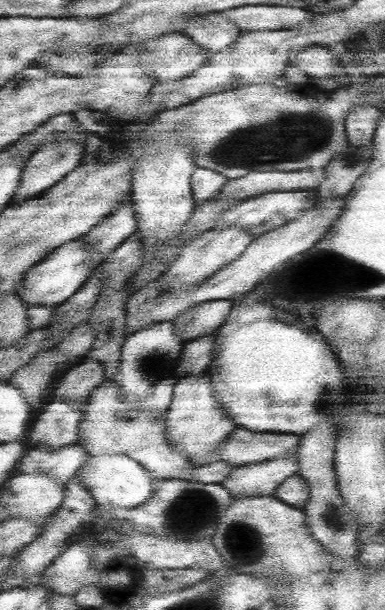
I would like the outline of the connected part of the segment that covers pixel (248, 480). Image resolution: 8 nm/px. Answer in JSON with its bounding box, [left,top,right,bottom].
[223,457,299,498]

